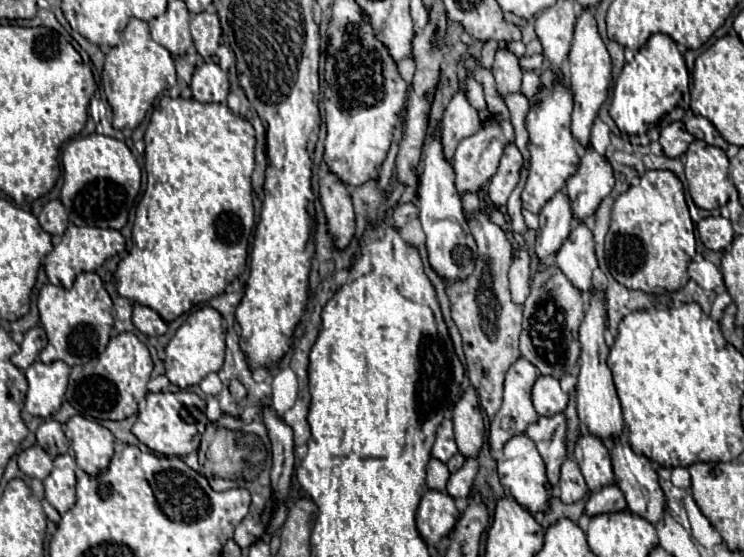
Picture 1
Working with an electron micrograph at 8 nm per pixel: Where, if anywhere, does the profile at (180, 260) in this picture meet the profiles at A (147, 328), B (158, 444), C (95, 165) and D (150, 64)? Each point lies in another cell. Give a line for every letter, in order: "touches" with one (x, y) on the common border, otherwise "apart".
A: touches (152, 309)
B: apart
C: touches (136, 201)
D: touches (155, 102)

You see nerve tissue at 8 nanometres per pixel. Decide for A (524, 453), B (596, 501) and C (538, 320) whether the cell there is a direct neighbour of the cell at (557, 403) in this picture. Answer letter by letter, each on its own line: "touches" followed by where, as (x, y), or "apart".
A: apart
B: apart
C: touches (549, 375)

